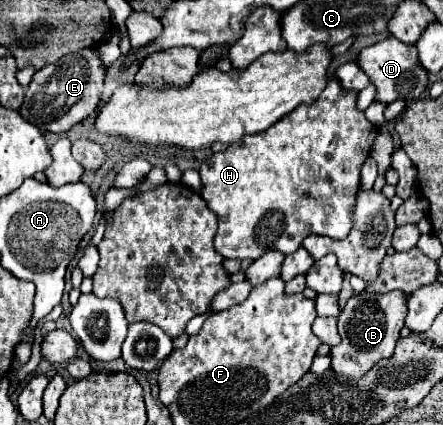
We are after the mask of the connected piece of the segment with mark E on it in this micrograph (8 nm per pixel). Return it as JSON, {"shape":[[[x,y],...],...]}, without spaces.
{"shape":[[[93,49],[65,55],[61,61],[57,61],[57,65],[47,65],[35,73],[31,85],[25,91],[25,101],[19,107],[19,115],[41,131],[69,131],[75,123],[81,123],[85,117],[89,117],[99,105],[103,79],[105,67]]]}

